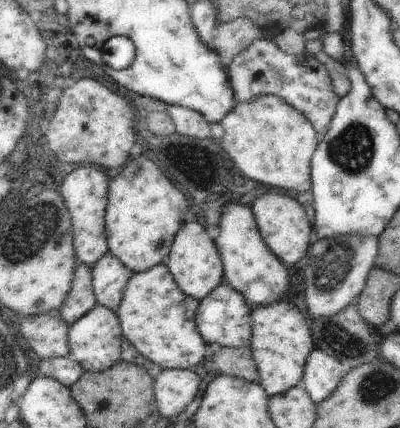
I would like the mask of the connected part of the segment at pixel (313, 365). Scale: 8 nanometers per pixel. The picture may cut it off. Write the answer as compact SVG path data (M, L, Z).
M314 348L304 365L301 381L318 404L332 394L345 374L346 368L341 362Z

